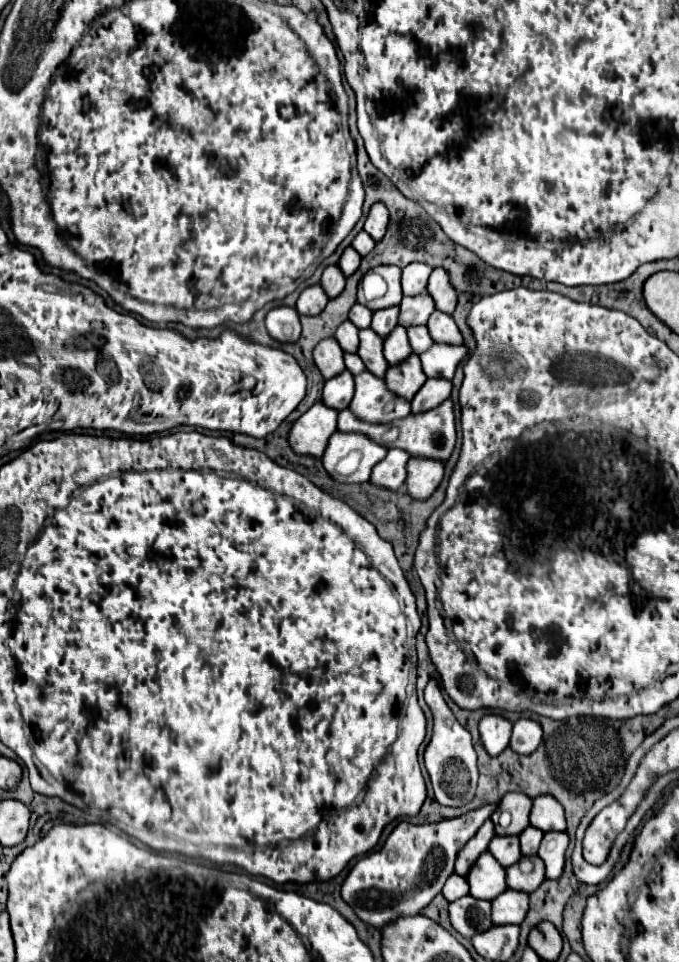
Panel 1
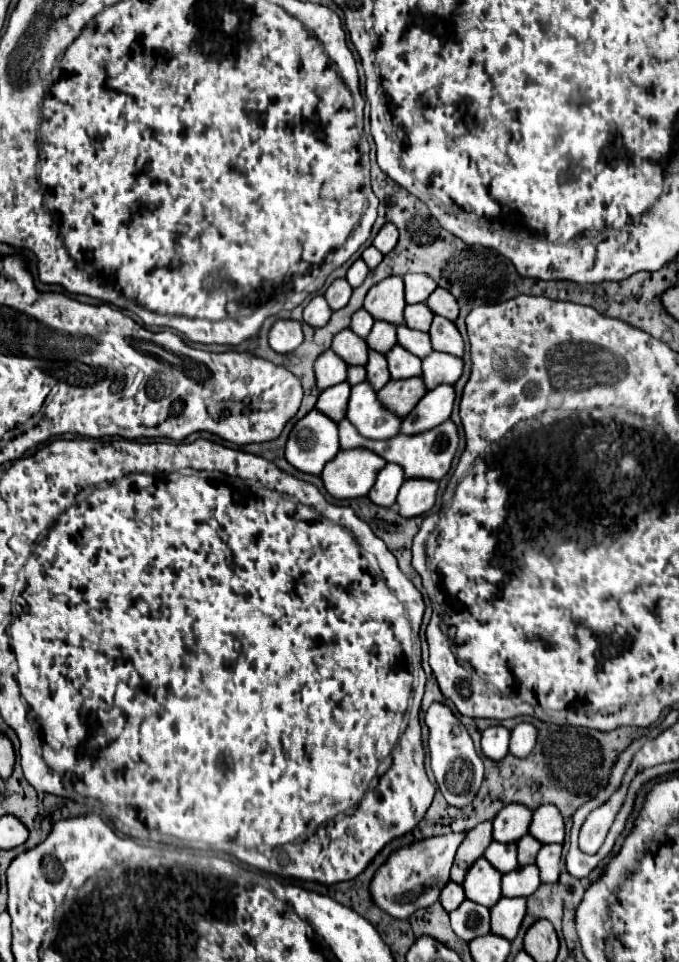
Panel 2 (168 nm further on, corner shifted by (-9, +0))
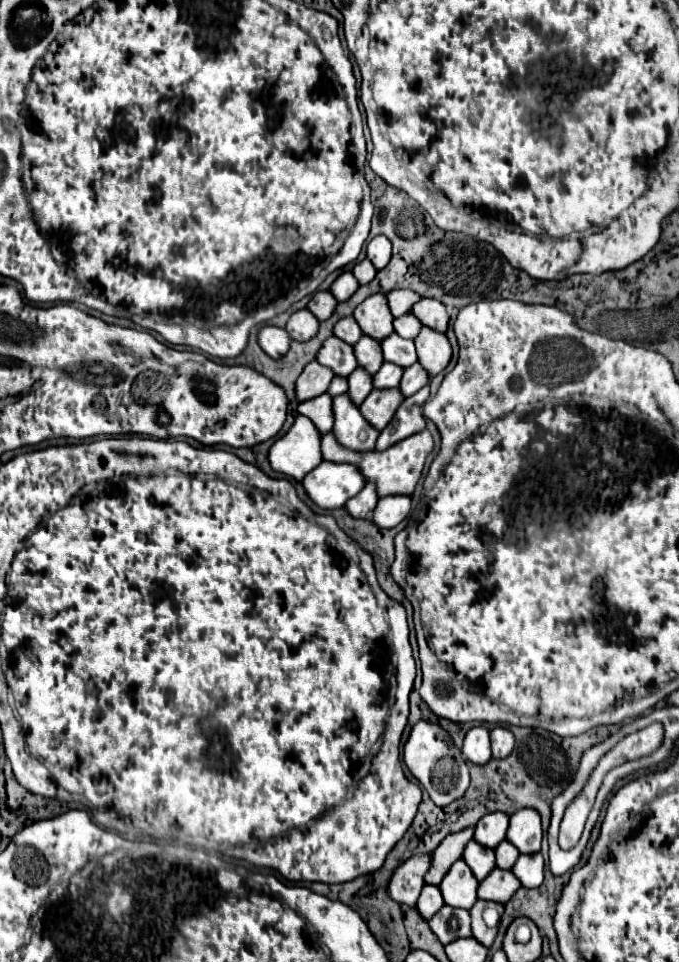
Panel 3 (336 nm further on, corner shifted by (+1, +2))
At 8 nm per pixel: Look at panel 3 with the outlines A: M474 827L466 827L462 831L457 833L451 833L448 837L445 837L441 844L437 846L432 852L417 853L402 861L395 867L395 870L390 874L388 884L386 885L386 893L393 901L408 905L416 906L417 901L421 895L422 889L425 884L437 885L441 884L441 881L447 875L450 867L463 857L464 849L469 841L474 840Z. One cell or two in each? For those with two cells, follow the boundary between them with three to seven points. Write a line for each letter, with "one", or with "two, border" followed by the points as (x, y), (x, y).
A: two, border (432, 851), (431, 866), (424, 877), (426, 883)

